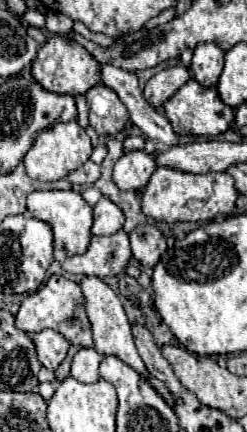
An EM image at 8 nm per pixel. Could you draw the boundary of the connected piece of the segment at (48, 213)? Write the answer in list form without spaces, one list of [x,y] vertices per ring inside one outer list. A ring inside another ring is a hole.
[[[49,190],[49,192],[31,192],[27,196],[27,210],[33,218],[43,220],[53,230],[54,259],[63,262],[66,258],[57,258],[57,255],[66,257],[83,254],[89,246],[91,238],[91,224],[93,224],[93,208],[81,198],[75,190]]]

